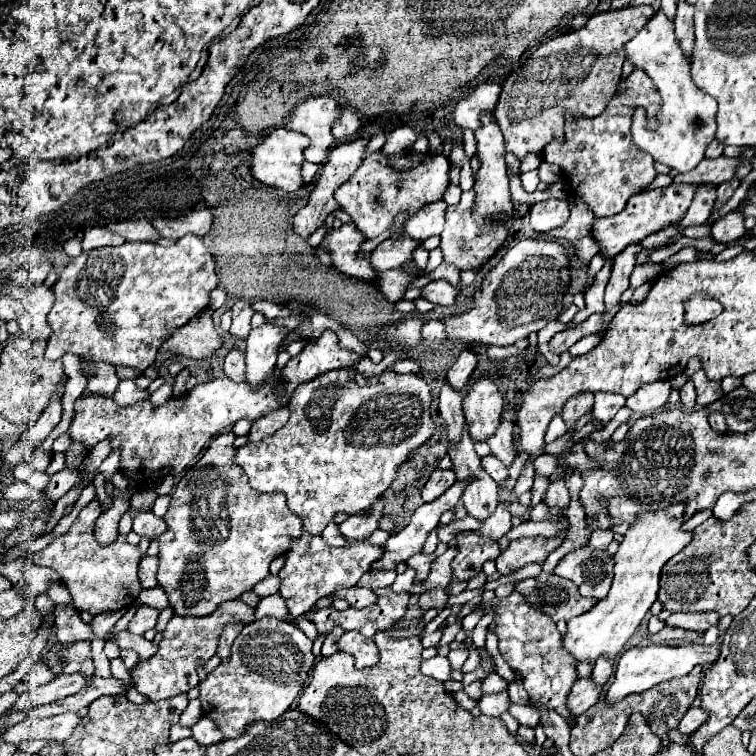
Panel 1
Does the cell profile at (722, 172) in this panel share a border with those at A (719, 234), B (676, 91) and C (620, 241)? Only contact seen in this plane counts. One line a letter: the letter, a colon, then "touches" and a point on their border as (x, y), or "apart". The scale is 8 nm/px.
A: apart
B: touches (694, 167)
C: touches (686, 183)

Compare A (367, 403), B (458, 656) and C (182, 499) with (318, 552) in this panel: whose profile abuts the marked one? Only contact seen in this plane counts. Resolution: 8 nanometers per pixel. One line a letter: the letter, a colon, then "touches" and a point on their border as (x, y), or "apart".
A: touches (311, 533)
B: apart
C: touches (292, 541)

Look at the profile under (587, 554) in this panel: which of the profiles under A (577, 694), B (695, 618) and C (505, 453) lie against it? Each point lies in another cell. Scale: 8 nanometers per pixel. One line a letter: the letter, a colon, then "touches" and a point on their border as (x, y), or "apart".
A: apart
B: apart
C: apart

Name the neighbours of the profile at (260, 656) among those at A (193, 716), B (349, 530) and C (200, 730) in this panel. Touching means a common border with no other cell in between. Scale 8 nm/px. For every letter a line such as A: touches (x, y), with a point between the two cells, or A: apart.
A: touches (201, 705)
B: apart
C: touches (216, 724)

